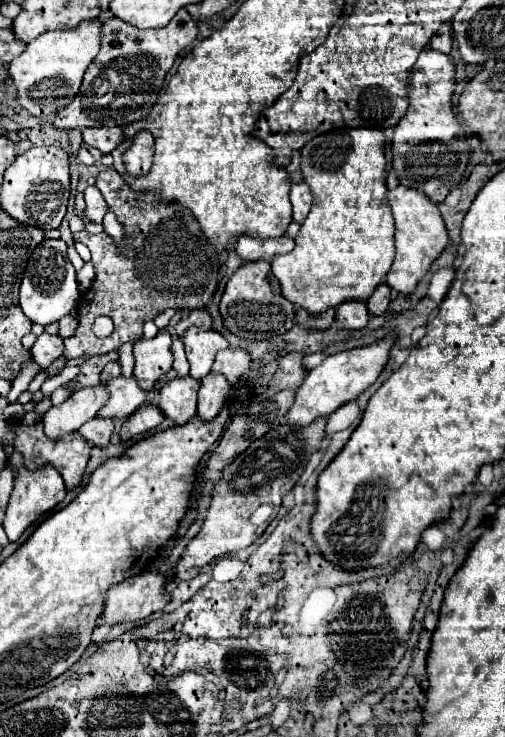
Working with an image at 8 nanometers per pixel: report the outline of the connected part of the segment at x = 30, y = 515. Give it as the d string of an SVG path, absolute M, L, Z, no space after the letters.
M25 466L17 468L13 492L11 492L9 506L7 506L5 520L3 520L3 528L9 536L9 540L15 542L29 524L33 524L37 518L41 518L41 514L53 510L59 502L63 502L65 494L67 494L67 490L65 490L63 478L59 478L59 472L53 466L41 466L35 472L29 472Z

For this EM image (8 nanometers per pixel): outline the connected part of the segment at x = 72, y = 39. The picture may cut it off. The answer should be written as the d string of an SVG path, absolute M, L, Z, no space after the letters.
M99 18L83 20L73 30L45 32L27 44L27 50L11 60L9 72L17 86L17 102L33 116L47 118L57 110L65 108L67 102L79 94L83 74L87 66L95 60L101 48L101 26Z

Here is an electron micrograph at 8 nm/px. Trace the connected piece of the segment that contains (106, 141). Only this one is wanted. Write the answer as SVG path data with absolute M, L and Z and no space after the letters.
M117 126L115 128L87 128L81 132L83 132L83 142L87 146L101 150L103 154L111 154L125 140L123 130Z

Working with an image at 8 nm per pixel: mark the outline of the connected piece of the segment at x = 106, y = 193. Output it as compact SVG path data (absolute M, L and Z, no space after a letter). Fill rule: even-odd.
M113 168L103 170L95 184L107 206L115 212L117 220L125 228L125 240L115 244L115 240L101 232L89 234L81 230L75 234L75 242L85 244L91 250L91 264L95 266L95 282L89 292L79 300L79 328L75 336L64 339L65 358L79 358L83 354L97 356L111 350L119 350L125 342L137 342L143 336L143 322L153 320L169 308L205 308L219 282L219 258L215 246L205 238L197 218L191 210L175 202L161 200L157 192L137 192L125 184L121 174ZM97 316L109 316L115 322L115 330L107 338L97 338L93 334L93 322Z

